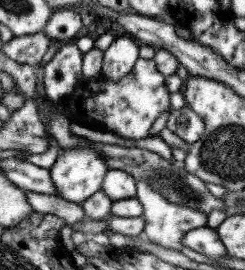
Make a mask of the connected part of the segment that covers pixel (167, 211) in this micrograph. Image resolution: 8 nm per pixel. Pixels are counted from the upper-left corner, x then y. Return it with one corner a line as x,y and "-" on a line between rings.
136,179
136,199
143,207
143,218
146,220
143,226
143,236
150,242
159,244
165,248
179,250
182,246
182,238
188,230
206,226
208,218
200,210
193,210
186,206
179,206
172,202
167,202
166,198
160,195
160,192
148,186
144,179

